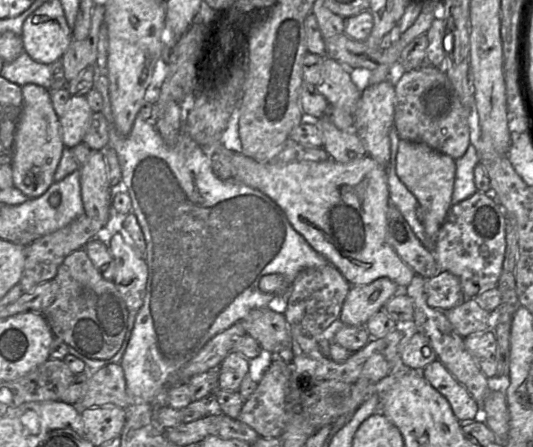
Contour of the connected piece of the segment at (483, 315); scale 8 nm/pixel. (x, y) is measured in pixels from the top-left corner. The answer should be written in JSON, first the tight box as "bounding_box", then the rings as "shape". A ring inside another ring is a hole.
{"bounding_box":[444,298,491,338],"shape":[[[475,298],[466,299],[444,312],[456,332],[464,338],[491,329],[491,313],[483,309]]]}

